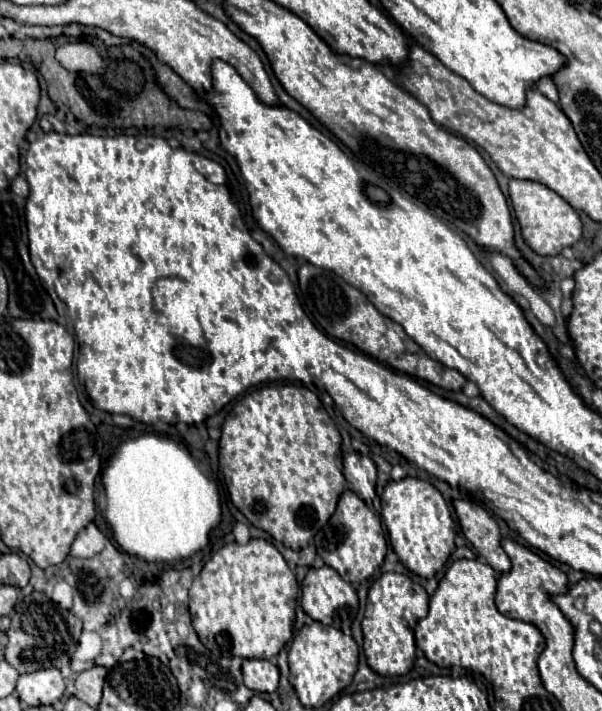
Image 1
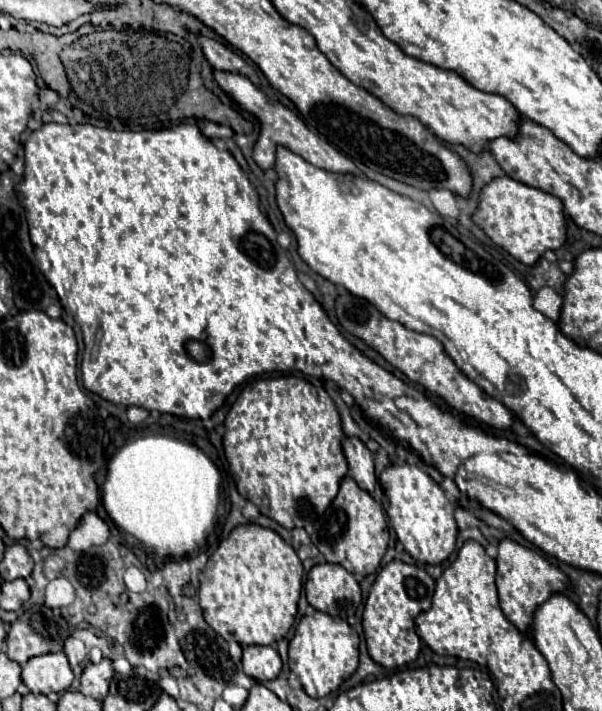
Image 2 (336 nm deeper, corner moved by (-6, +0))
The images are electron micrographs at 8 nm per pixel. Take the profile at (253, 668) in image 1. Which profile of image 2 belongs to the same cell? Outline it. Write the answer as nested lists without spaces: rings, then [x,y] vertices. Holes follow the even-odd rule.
[[[250,645],[244,647],[242,657],[244,673],[256,681],[270,681],[276,679],[282,671],[282,659],[274,647]]]

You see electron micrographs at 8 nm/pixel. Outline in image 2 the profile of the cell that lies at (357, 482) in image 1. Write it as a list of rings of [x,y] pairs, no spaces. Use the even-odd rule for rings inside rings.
[[[348,437],[342,443],[344,455],[348,462],[348,476],[352,477],[360,489],[372,493],[378,482],[375,474],[374,455],[370,449],[356,437]]]

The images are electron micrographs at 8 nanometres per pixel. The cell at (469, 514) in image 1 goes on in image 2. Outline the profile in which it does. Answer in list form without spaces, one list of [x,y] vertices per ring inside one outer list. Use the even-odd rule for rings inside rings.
[[[502,539],[498,543],[498,557],[496,557],[496,587],[498,587],[498,597],[500,597],[500,607],[504,611],[504,615],[514,623],[516,629],[520,629],[522,633],[528,635],[528,627],[532,621],[532,613],[534,609],[544,603],[550,593],[556,591],[564,591],[566,589],[566,575],[550,565],[540,553],[512,541],[512,539]]]

